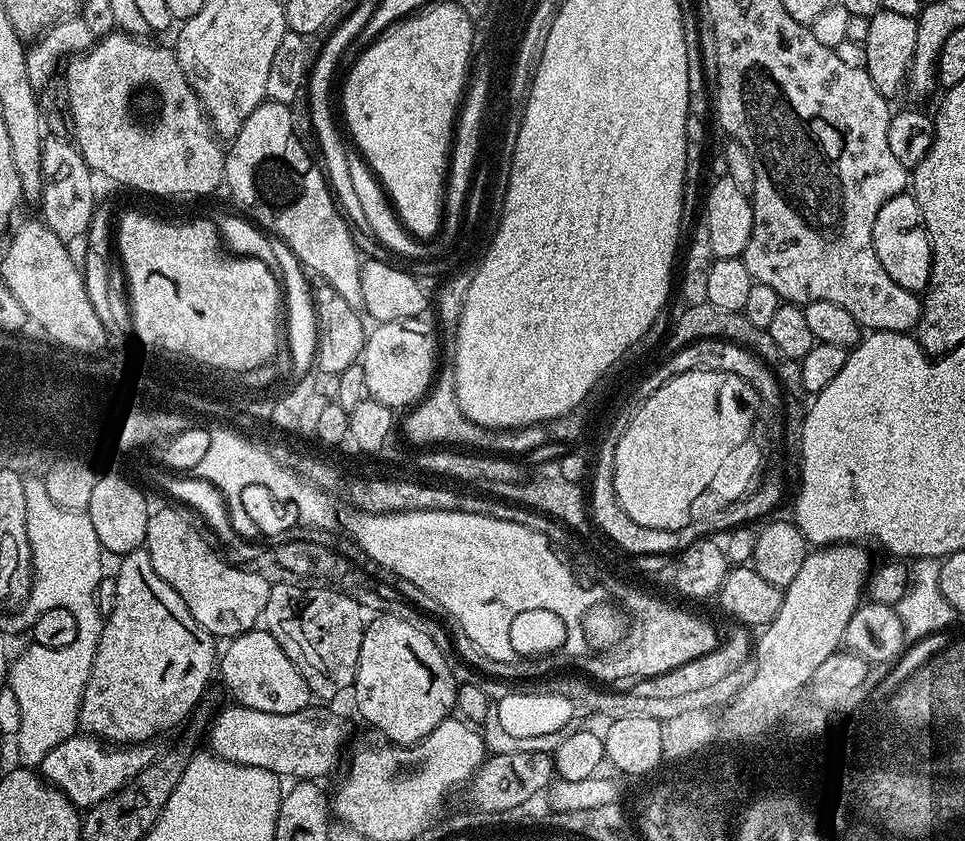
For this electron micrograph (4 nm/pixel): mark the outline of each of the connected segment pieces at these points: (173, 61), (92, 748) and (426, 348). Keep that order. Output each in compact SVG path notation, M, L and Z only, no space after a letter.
M113 30L107 36L99 37L88 51L80 53L63 65L64 96L68 99L68 116L72 119L71 139L93 173L100 175L101 172L106 179L113 180L116 184L125 184L136 192L149 192L152 196L208 196L216 187L221 187L224 178L225 145L212 131L212 124L203 106L200 105L199 98L194 94L194 90L178 66L175 51L171 47L163 48L160 44L147 44L148 42L147 39L137 38L127 32Z
M77 734L71 736L69 740L63 740L58 746L54 746L54 750L50 750L50 754L46 754L44 761L39 764L38 771L49 784L64 792L66 798L70 798L77 808L87 810L107 800L109 796L120 791L128 784L129 780L137 776L154 758L154 752L151 752L150 749L151 747L142 744L109 746L107 743L97 739L97 737Z
M415 319L385 320L367 333L362 363L366 370L367 395L382 402L382 406L407 409L424 399L434 383L436 340Z

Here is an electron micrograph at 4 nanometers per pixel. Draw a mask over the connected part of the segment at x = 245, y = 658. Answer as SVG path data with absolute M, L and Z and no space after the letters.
M257 626L250 632L242 632L231 637L223 645L218 656L218 680L233 696L235 703L241 708L262 710L266 714L294 714L298 710L309 707L313 703L312 692L306 686L306 678L286 658L286 650L278 646L275 638L263 627Z

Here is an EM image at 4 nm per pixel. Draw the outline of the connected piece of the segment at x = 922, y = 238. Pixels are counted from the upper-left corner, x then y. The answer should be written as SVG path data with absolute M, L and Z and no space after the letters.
M911 194L890 198L890 202L878 210L878 218L874 218L872 241L878 262L882 262L882 270L886 270L886 274L890 274L898 286L917 294L927 289L932 269L932 241L924 228L918 202Z

